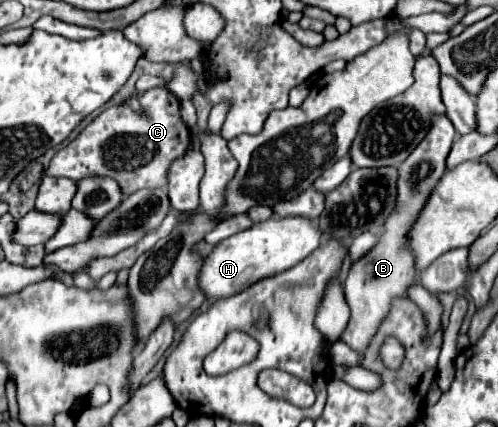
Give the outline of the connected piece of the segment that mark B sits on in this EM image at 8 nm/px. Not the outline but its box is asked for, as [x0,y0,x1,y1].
[342,116,456,354]

